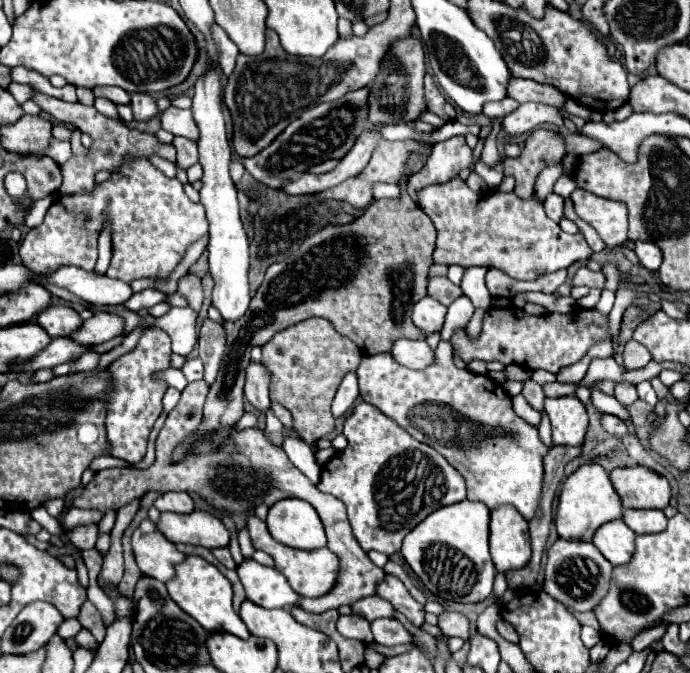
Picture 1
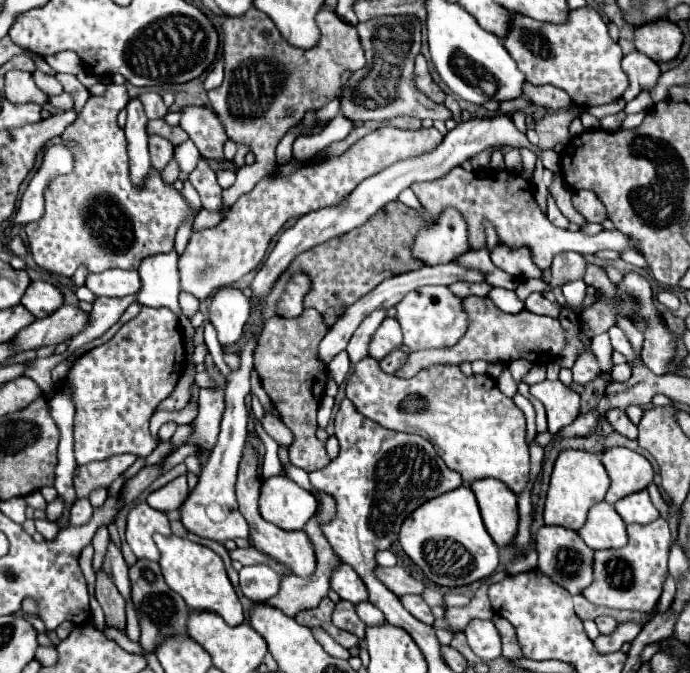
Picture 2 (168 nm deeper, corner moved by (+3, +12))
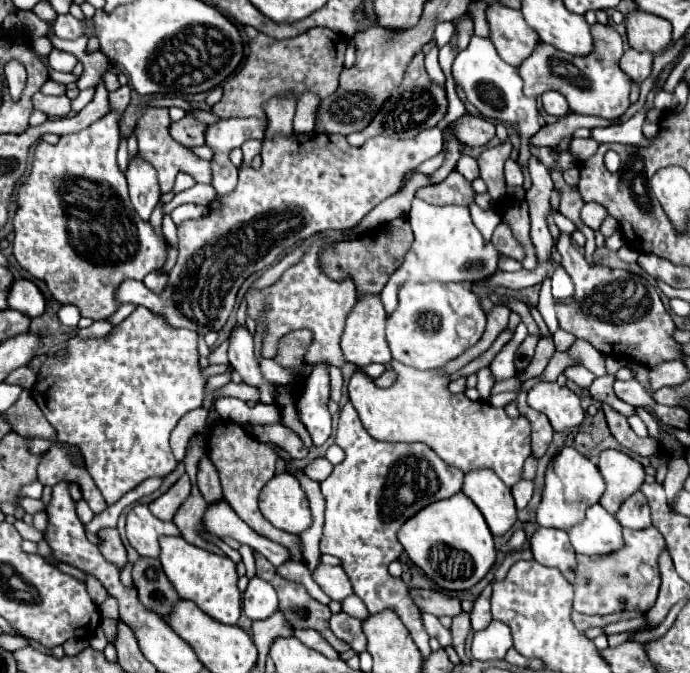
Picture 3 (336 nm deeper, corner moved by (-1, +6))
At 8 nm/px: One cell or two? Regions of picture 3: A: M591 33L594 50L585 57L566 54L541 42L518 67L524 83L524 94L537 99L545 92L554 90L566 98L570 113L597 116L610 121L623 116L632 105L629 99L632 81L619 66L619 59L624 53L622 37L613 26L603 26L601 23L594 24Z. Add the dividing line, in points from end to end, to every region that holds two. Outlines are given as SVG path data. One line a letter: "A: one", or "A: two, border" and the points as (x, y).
A: one

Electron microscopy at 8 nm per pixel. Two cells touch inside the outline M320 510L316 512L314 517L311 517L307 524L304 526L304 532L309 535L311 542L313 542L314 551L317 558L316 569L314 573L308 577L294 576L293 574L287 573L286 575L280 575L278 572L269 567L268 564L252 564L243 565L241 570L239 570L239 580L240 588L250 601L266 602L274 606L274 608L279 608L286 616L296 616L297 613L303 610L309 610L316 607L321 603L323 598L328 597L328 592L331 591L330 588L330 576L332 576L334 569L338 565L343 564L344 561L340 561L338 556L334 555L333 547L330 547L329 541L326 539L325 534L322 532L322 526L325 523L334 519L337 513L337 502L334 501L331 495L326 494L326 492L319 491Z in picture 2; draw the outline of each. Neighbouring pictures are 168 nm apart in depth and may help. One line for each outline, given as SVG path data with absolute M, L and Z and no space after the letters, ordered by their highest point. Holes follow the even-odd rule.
M319 491L320 510L316 512L314 517L311 517L307 524L304 526L304 532L309 535L311 542L313 542L314 551L317 558L316 569L314 573L308 577L294 576L293 574L287 573L282 575L281 585L279 591L277 591L276 596L272 596L269 600L266 600L266 604L274 606L274 608L279 608L286 616L296 616L297 613L303 610L309 610L316 607L321 603L323 598L328 597L328 592L331 591L330 588L330 576L332 576L334 569L338 565L343 564L344 561L340 561L338 556L334 555L333 547L330 547L329 541L326 539L325 534L322 532L322 526L325 523L334 519L337 513L337 502L334 501L331 495L326 494L326 492Z
M264 563L243 565L238 575L243 595L257 602L266 602L276 596L282 579L282 575Z

